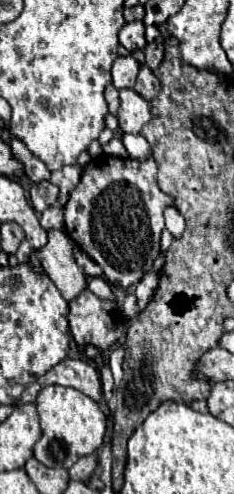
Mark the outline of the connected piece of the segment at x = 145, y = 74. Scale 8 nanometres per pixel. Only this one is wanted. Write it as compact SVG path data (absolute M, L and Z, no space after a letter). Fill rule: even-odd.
M142 66L142 68L140 68L138 80L136 80L136 84L134 84L134 90L136 90L144 100L148 100L148 102L158 94L160 82L158 82L158 78L152 74L152 70L150 70L148 66Z

